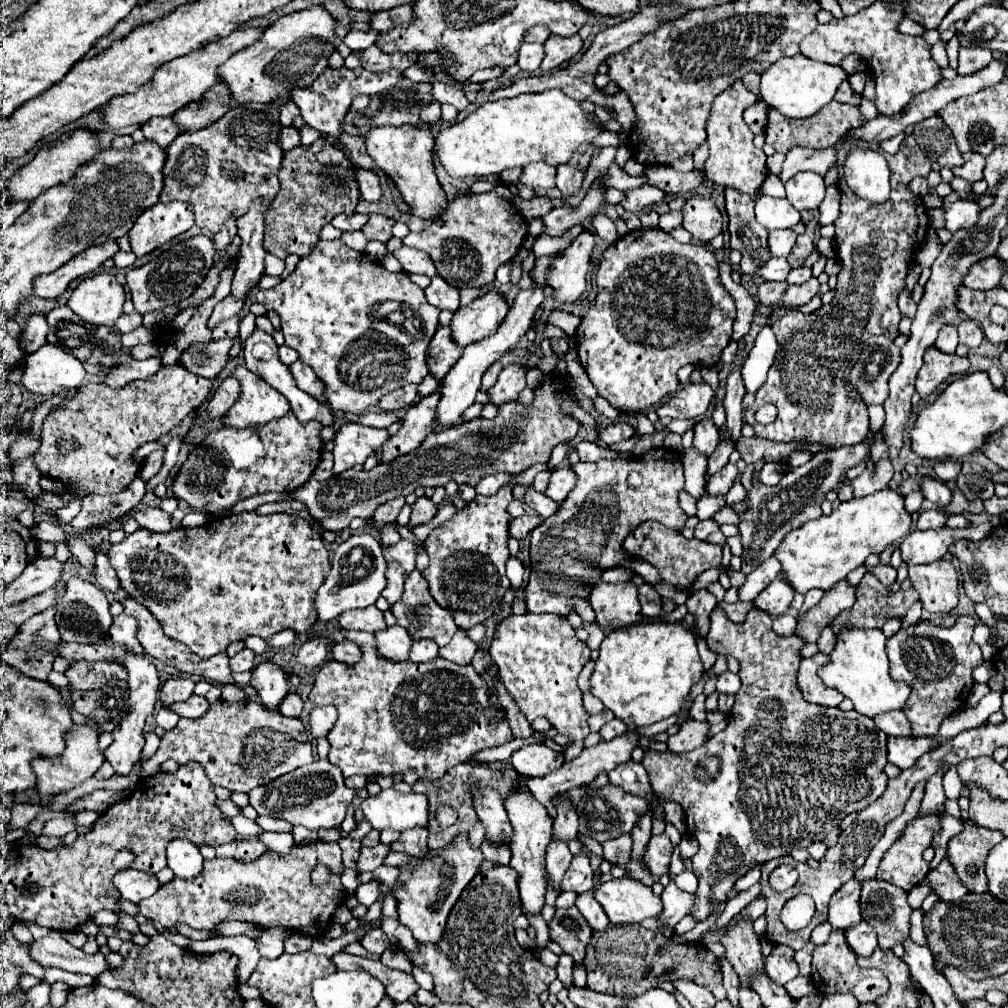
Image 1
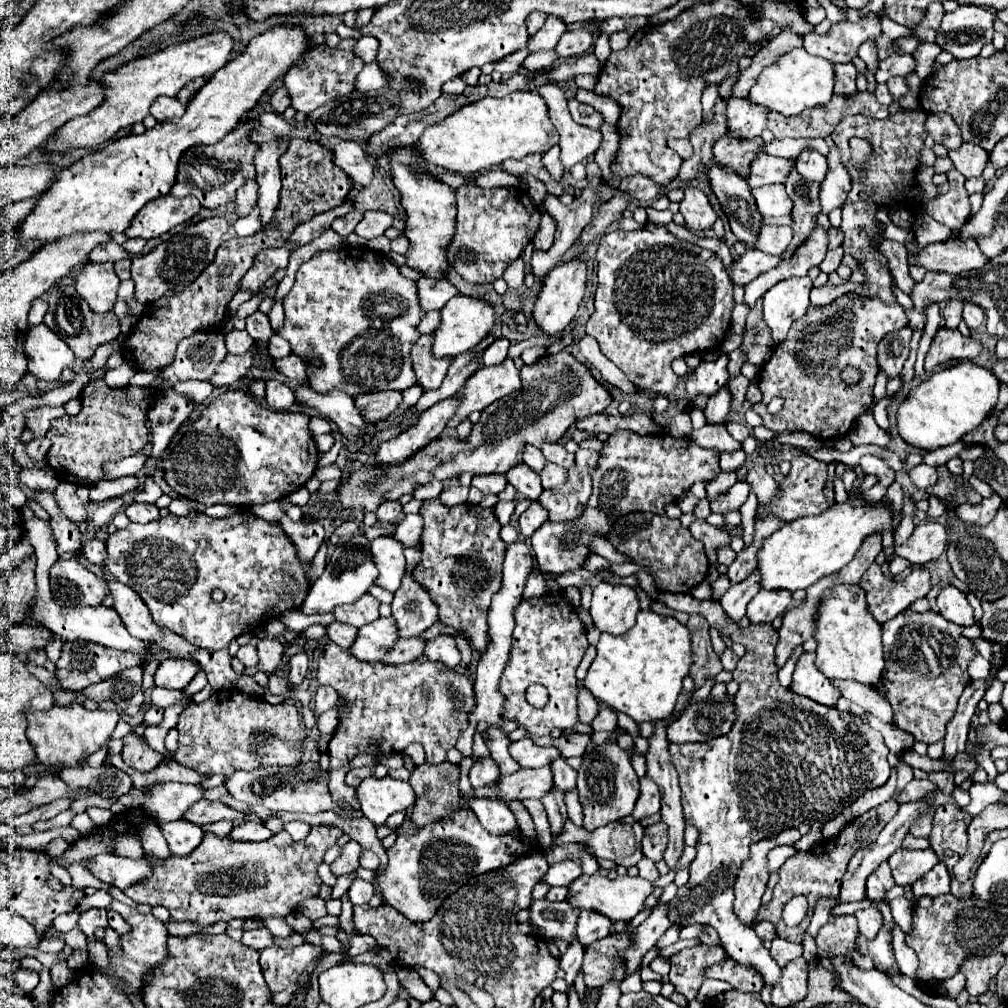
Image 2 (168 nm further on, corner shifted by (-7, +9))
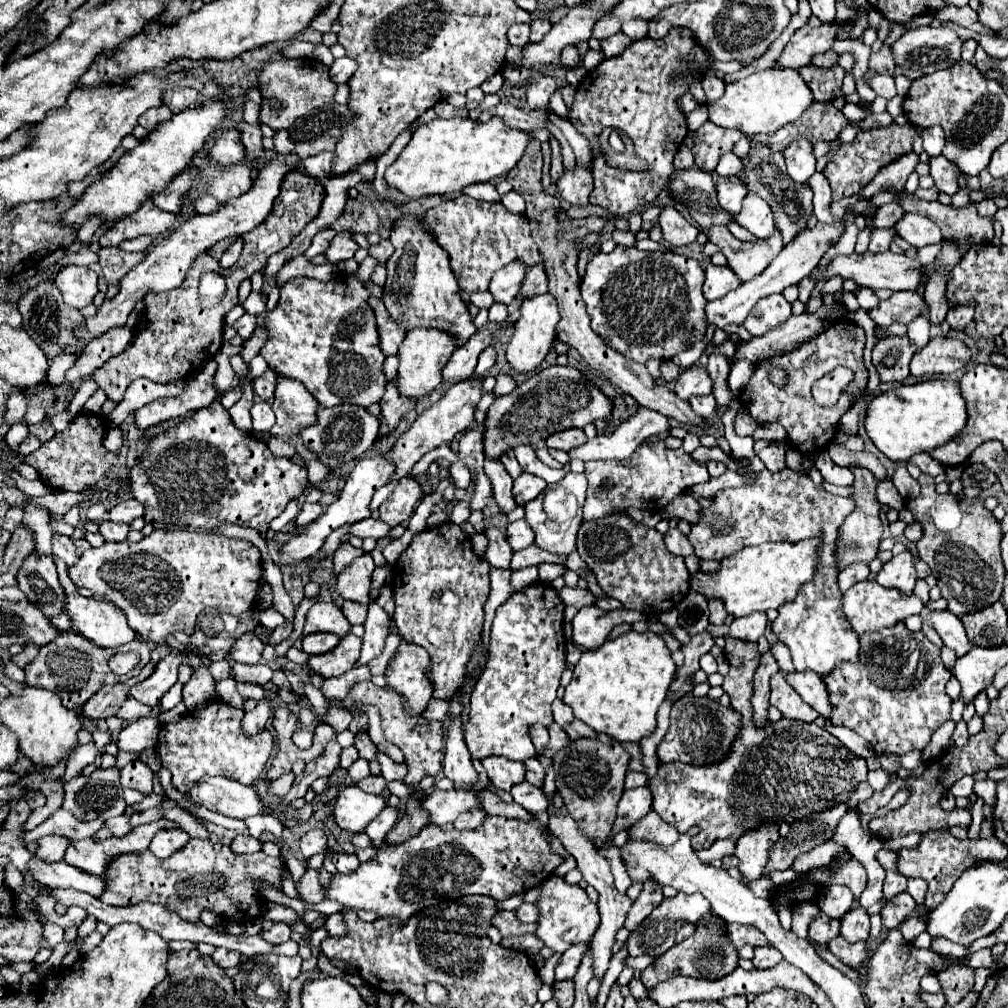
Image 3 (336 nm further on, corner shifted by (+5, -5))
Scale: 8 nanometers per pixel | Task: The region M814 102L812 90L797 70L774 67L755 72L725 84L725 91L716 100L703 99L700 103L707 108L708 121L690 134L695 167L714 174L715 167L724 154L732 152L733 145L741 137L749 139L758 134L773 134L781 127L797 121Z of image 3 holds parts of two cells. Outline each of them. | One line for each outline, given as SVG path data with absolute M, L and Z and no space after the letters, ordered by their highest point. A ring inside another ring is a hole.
M774 67L755 72L725 84L725 91L716 100L703 99L700 103L707 108L708 122L723 128L740 130L749 139L758 134L773 134L781 127L797 121L814 102L812 90L797 70Z
M708 121L690 136L695 167L712 174L723 155L732 152L733 145L744 137L740 130L723 128Z

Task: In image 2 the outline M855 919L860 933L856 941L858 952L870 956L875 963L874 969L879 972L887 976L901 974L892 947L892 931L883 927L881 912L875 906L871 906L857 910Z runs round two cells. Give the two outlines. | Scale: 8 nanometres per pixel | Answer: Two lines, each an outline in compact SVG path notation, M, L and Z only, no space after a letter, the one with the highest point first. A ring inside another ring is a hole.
M875 906L857 910L855 919L857 919L860 935L869 941L874 940L877 932L884 926L883 916Z
M880 928L874 940L867 940L863 935L858 935L856 947L861 954L870 956L875 963L874 969L887 974L887 976L897 976L901 974L899 965L897 965L893 947L892 931L887 928Z

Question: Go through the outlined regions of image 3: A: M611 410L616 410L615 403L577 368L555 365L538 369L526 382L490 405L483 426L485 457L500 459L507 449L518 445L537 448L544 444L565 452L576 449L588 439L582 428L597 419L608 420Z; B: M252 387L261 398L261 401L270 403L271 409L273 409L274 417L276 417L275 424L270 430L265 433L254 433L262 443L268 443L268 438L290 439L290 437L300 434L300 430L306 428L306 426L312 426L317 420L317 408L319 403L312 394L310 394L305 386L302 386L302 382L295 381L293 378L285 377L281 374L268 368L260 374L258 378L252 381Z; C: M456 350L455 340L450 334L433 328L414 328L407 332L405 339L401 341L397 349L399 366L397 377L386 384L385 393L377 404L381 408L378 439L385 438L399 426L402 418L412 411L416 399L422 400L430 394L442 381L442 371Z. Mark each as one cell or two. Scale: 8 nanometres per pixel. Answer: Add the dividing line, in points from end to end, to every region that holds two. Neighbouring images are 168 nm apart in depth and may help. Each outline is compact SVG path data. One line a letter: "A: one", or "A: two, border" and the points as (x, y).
A: two, border (581, 429), (569, 428), (556, 431), (543, 443)
B: two, border (277, 373), (274, 388), (270, 403)
C: two, border (396, 379), (397, 390), (405, 397), (415, 399)

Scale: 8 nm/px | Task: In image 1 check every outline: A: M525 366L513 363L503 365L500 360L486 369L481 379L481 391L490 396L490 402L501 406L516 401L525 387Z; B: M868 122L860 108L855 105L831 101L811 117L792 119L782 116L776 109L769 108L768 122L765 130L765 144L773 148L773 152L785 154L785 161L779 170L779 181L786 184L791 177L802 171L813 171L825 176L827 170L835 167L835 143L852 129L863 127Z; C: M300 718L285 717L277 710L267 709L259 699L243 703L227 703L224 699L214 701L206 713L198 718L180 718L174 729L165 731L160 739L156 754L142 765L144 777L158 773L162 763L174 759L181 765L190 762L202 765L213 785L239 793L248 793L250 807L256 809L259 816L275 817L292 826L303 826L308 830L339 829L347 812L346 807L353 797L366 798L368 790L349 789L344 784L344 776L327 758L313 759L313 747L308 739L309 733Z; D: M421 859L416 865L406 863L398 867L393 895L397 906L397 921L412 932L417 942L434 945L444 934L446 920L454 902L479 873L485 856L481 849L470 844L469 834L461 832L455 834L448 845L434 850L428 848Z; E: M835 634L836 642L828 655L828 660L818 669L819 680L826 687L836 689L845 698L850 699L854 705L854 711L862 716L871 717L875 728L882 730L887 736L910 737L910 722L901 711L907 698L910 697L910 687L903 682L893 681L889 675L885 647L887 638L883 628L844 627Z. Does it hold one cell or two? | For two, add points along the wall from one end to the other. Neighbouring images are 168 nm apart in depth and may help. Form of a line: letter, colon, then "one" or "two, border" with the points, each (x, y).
A: two, border (504, 365), (496, 378), (486, 391)
B: two, border (834, 146), (832, 145), (820, 150), (794, 146), (784, 153)
C: two, border (315, 760), (303, 764), (290, 772), (281, 774), (272, 780), (257, 784), (248, 793)
D: one
E: two, border (900, 710), (891, 709), (879, 712), (871, 718)

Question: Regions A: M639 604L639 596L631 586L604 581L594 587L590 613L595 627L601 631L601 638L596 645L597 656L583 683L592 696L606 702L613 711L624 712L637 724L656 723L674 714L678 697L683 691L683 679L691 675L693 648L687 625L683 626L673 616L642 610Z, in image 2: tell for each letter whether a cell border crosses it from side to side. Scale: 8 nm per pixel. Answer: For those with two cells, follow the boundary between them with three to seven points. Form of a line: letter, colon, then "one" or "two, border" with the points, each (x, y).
A: two, border (641, 609), (636, 614), (634, 624), (624, 632), (614, 634), (604, 631), (601, 633)

